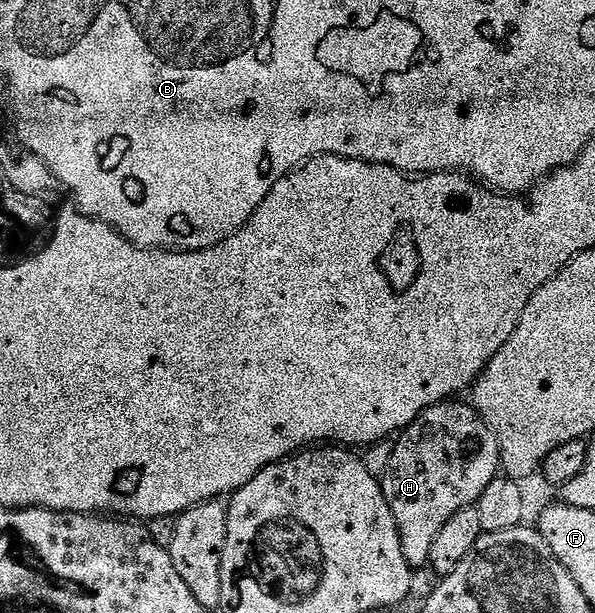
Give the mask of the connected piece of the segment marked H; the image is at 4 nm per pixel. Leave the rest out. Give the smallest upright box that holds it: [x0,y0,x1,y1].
[379,401,501,569]

